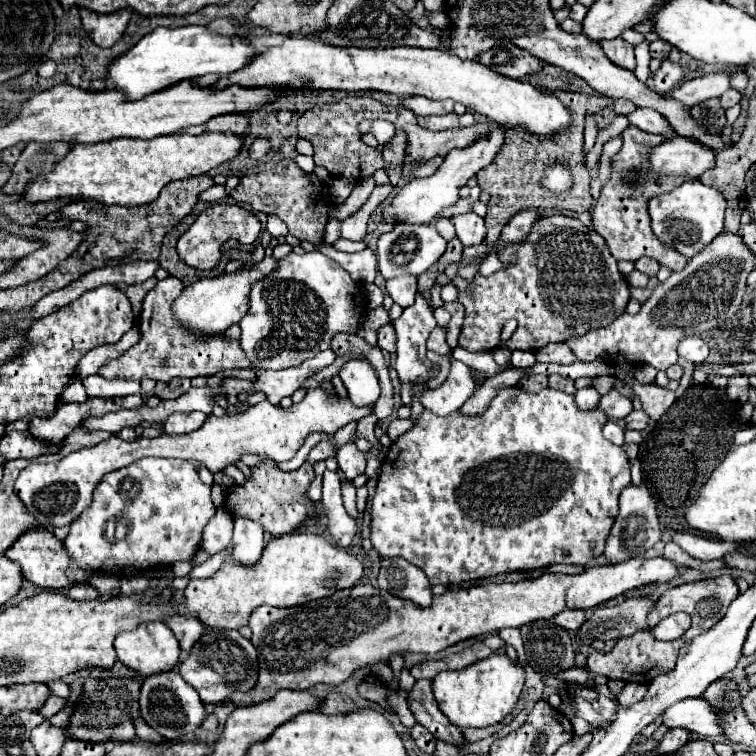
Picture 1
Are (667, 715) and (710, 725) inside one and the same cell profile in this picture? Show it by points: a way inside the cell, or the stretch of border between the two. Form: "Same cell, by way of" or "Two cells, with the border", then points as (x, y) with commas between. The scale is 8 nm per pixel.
Same cell, by way of (689, 717)

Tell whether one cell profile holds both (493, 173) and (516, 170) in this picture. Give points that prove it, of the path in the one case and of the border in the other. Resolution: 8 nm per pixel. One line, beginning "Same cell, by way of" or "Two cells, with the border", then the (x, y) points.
Same cell, by way of (504, 174)

